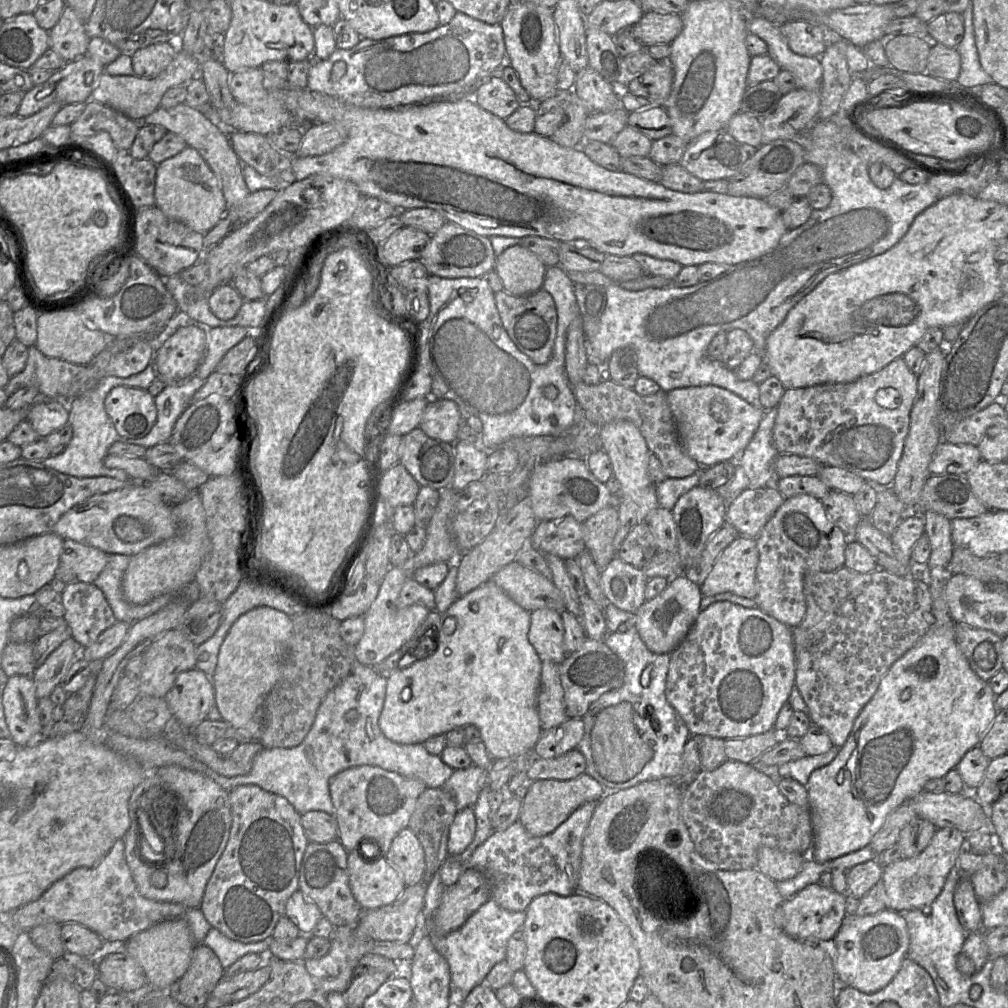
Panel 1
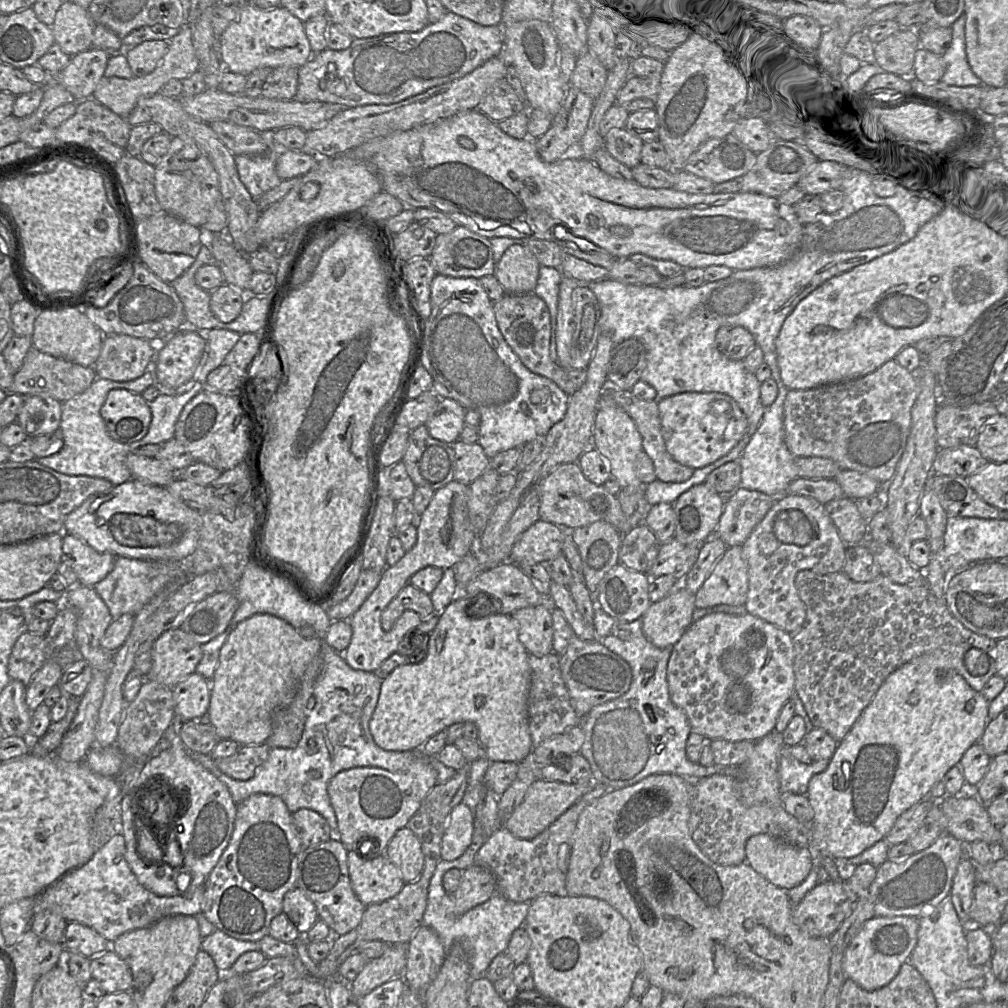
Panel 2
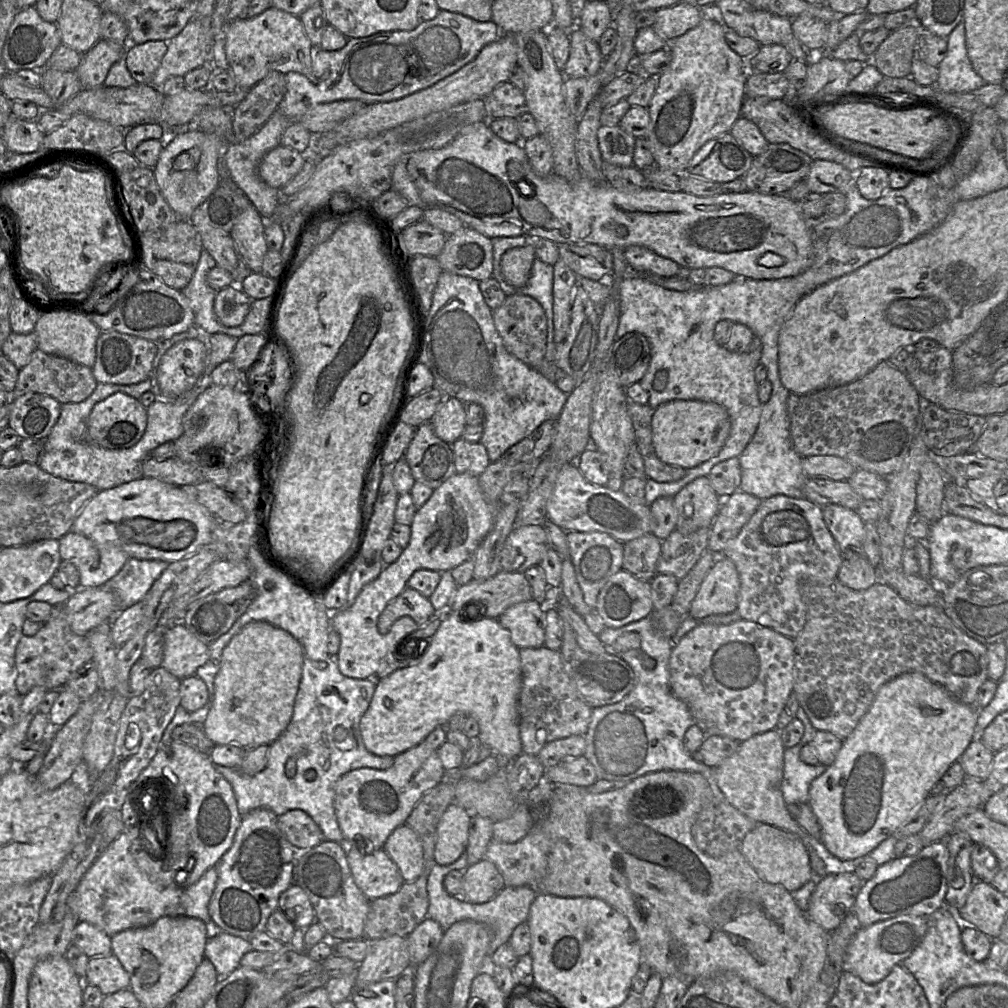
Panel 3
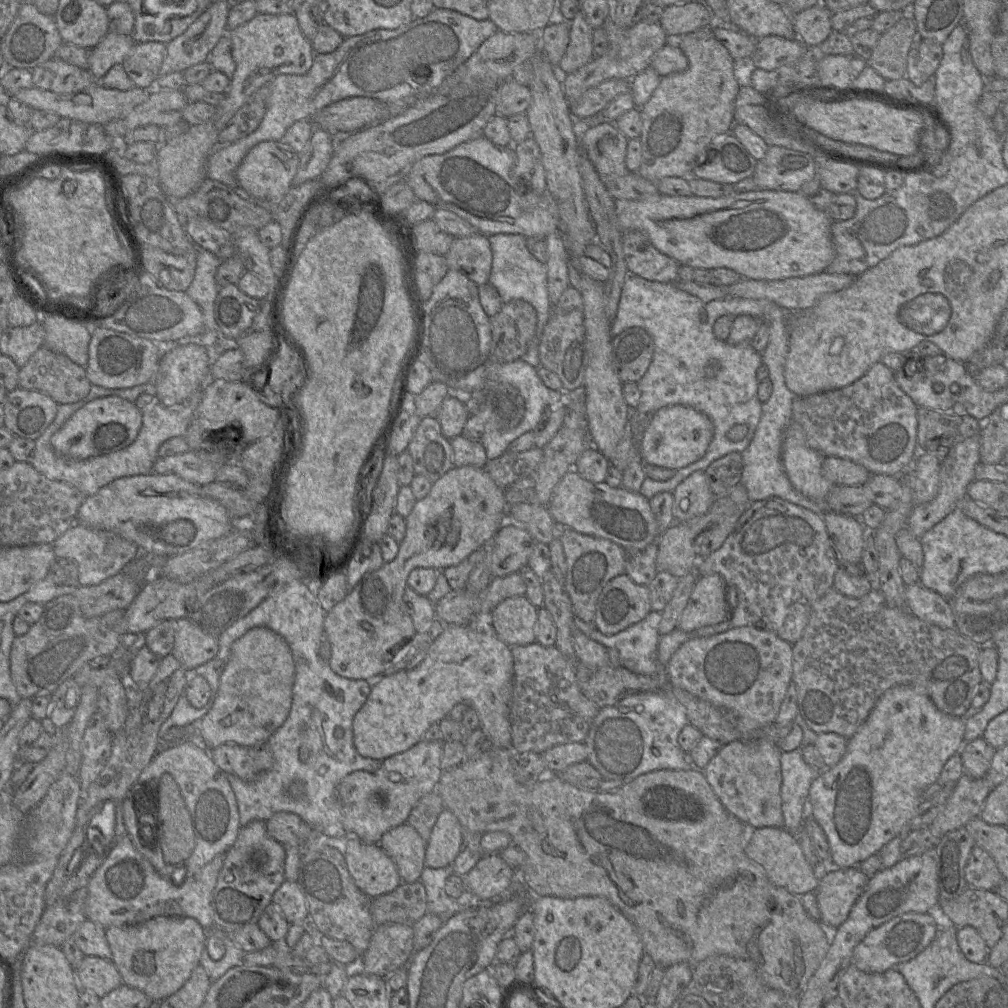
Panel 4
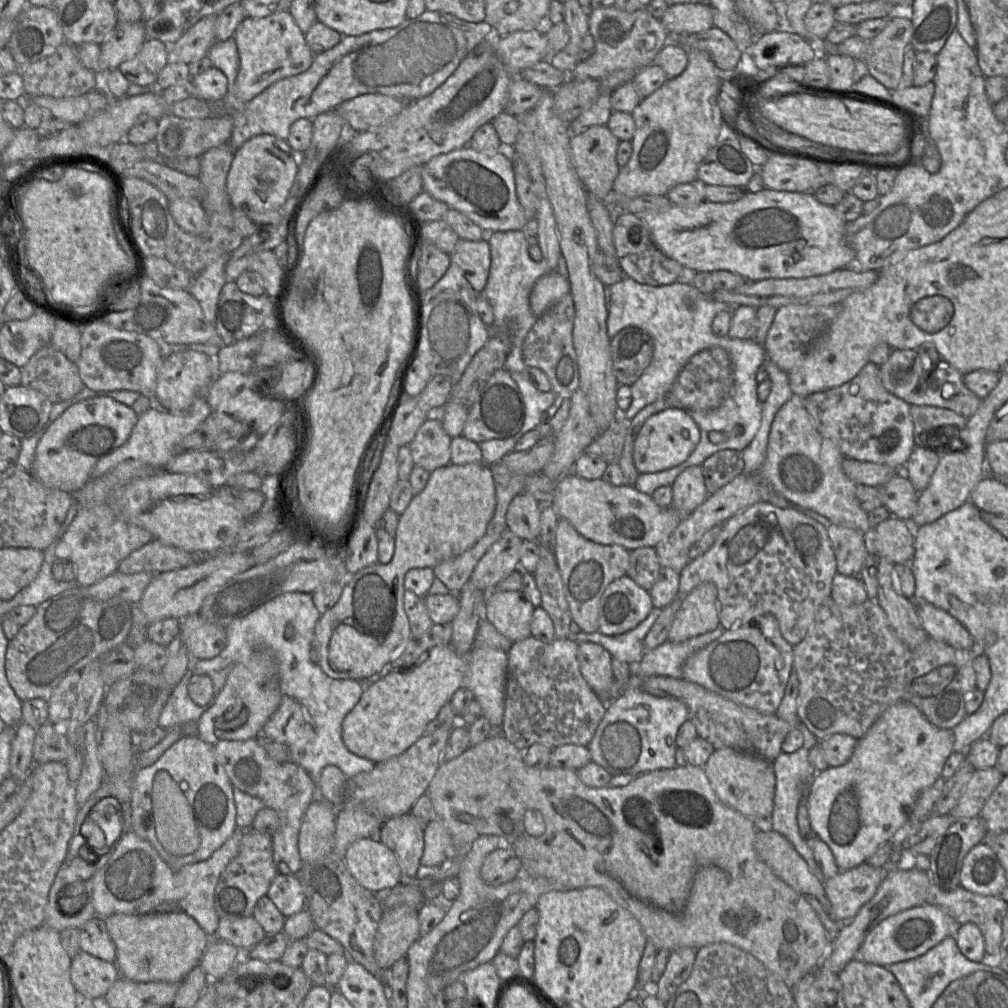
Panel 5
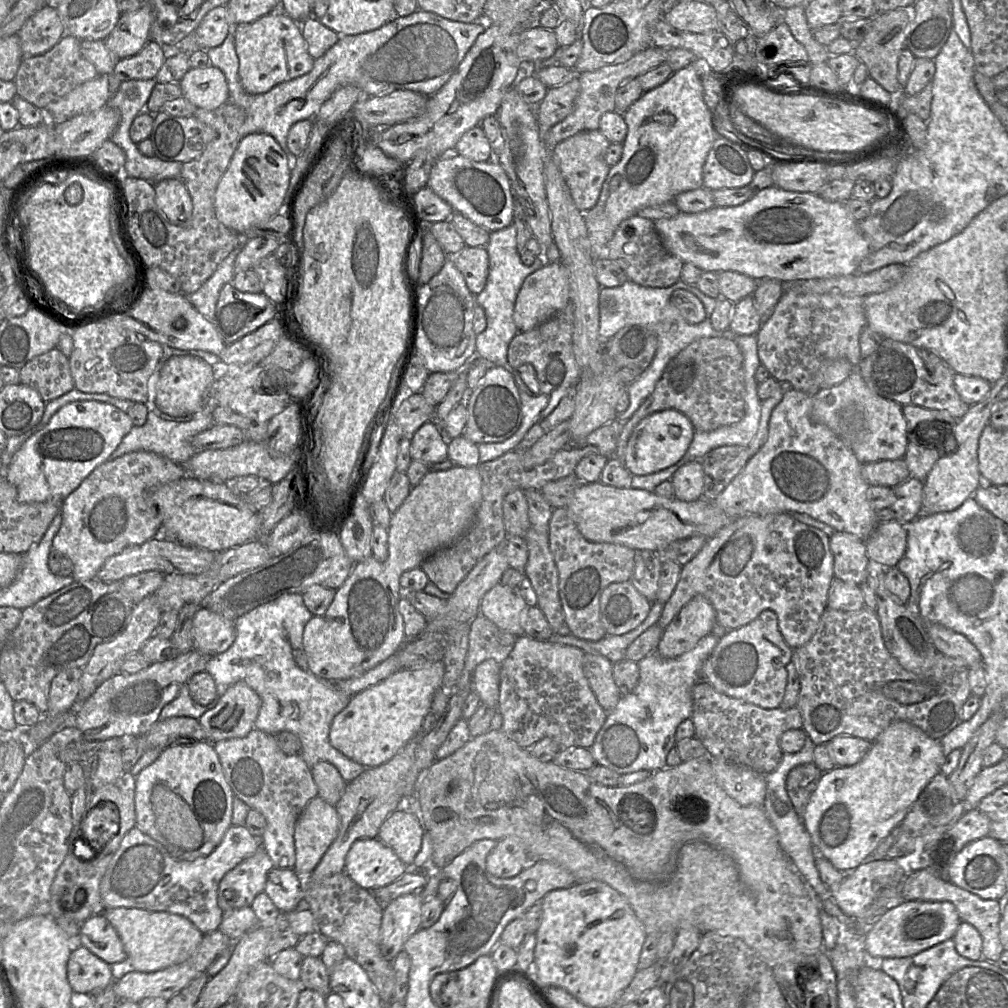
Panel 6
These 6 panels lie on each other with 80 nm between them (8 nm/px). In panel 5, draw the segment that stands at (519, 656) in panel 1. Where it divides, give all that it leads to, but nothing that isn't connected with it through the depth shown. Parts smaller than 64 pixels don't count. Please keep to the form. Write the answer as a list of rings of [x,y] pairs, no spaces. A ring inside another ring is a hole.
[[[450,645],[432,648],[427,659],[412,669],[389,668],[373,681],[366,683],[358,703],[345,716],[342,723],[342,740],[353,754],[379,764],[406,751],[424,734],[427,724],[437,719],[440,709],[449,702],[461,687],[472,691],[492,727],[501,727],[505,708],[508,654],[491,647],[473,647],[464,655],[457,654]]]

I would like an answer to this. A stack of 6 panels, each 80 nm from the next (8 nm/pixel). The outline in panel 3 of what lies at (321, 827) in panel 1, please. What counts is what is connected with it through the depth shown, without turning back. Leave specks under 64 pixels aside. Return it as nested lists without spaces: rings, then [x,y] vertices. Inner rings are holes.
[[[290,810],[278,816],[278,826],[298,851],[310,849],[324,840],[319,826],[302,810]]]

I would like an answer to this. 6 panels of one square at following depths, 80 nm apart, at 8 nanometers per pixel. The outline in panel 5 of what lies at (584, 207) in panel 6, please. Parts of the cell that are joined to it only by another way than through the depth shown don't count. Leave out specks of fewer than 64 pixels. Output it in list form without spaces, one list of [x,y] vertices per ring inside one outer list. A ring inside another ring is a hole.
[[[607,125],[591,126],[585,131],[573,133],[570,140],[570,153],[578,178],[586,192],[608,204],[608,195],[620,171],[616,155],[620,140],[613,135]]]

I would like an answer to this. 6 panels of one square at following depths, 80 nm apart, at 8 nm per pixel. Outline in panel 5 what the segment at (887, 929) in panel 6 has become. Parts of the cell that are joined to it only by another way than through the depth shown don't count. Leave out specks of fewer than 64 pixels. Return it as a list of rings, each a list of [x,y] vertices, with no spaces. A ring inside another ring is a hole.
[[[931,904],[912,907],[889,916],[874,927],[858,949],[858,959],[887,967],[925,954],[955,932],[955,922],[939,907]]]

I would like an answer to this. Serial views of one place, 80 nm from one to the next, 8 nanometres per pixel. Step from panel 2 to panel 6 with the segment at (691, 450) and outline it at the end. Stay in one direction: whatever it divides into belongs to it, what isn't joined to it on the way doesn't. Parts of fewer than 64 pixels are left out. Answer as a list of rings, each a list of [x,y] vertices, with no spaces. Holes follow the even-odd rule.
[[[666,409],[644,418],[633,430],[625,449],[623,465],[631,475],[649,475],[679,462],[695,434],[693,424],[683,413]]]

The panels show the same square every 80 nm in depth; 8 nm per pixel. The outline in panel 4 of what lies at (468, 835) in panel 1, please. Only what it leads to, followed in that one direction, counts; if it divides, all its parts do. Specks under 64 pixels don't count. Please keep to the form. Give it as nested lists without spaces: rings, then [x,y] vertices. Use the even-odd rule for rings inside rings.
[[[443,809],[426,844],[425,866],[444,868],[453,864],[464,839],[464,830],[457,817]]]

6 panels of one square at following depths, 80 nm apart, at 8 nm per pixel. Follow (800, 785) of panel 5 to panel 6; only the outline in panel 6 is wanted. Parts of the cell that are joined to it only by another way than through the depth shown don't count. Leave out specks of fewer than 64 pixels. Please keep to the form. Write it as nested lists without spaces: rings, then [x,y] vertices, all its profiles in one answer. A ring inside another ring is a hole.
[[[806,734],[802,749],[795,753],[783,753],[778,767],[768,774],[764,774],[767,782],[767,793],[763,808],[767,817],[776,829],[779,835],[779,841],[782,849],[793,862],[796,870],[806,881],[810,892],[819,897],[830,896],[829,888],[822,882],[815,860],[815,848],[812,844],[810,834],[806,830],[802,819],[796,813],[791,799],[786,790],[786,778],[788,773],[796,766],[814,761],[813,752],[815,744]]]

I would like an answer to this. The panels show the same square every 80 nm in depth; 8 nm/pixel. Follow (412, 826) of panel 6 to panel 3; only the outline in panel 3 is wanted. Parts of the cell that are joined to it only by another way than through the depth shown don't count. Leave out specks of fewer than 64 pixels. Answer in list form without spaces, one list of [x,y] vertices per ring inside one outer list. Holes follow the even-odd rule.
[[[407,824],[393,830],[383,849],[397,865],[405,882],[413,882],[423,874],[423,845],[418,834]]]

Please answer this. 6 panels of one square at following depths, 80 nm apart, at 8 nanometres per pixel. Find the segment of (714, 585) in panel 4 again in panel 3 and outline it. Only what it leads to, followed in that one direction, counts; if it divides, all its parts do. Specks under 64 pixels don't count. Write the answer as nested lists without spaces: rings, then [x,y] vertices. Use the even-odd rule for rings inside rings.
[[[719,555],[702,581],[687,615],[700,619],[730,614],[737,609],[739,592],[740,578],[735,564]]]

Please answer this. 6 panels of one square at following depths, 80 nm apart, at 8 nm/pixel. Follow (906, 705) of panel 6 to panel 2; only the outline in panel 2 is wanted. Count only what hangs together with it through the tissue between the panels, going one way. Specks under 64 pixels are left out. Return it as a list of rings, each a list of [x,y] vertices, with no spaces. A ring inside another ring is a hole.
[[[802,570],[799,571],[796,575],[796,580],[795,584],[799,593],[799,596],[803,603],[805,604],[806,608],[806,620],[804,625],[800,630],[798,630],[796,633],[792,634],[792,640],[793,640],[793,647],[794,647],[794,675],[795,675],[795,693],[800,697],[801,701],[804,704],[805,710],[814,725],[814,727],[819,727],[823,728],[827,733],[829,733],[838,743],[843,740],[843,738],[846,736],[846,734],[850,731],[856,720],[859,718],[863,710],[866,708],[866,706],[871,702],[873,699],[875,693],[877,692],[878,688],[880,685],[883,683],[883,681],[897,668],[902,666],[904,663],[910,661],[911,659],[920,656],[922,654],[929,654],[933,656],[933,665],[937,669],[941,670],[954,670],[963,678],[966,680],[966,682],[970,685],[971,688],[973,688],[975,691],[980,692],[987,681],[996,674],[996,662],[995,662],[995,641],[982,635],[978,635],[967,628],[965,628],[949,611],[947,608],[944,599],[937,599],[929,590],[928,585],[926,584],[926,581],[924,579],[924,573],[923,573],[923,578],[920,579],[920,581],[916,582],[911,582],[909,584],[898,584],[890,580],[888,577],[885,577],[883,575],[879,575],[875,580],[870,581],[870,582],[864,582],[864,583],[859,583],[859,582],[854,582],[851,580],[843,571],[839,571],[836,573],[831,573],[827,575],[820,575],[815,572],[812,572],[810,570]]]

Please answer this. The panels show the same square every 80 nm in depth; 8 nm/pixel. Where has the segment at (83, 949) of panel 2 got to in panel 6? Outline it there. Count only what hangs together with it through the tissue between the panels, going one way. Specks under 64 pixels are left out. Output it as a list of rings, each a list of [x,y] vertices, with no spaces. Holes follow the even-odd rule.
[[[103,914],[93,915],[81,923],[79,935],[73,942],[87,948],[109,965],[127,960],[120,936]]]

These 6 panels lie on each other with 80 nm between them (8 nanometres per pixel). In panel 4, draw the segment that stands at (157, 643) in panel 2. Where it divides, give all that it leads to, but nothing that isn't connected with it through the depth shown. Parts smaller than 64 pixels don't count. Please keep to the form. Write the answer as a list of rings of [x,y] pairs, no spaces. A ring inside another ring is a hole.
[[[187,617],[175,621],[171,654],[188,672],[213,659],[218,648],[218,637],[205,633]]]

